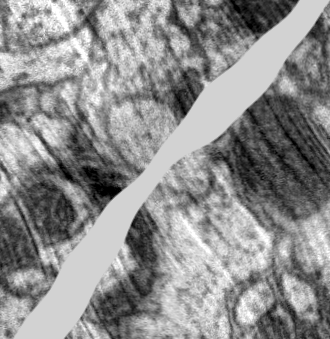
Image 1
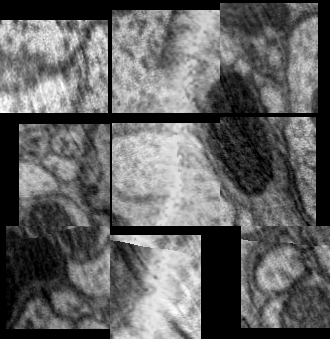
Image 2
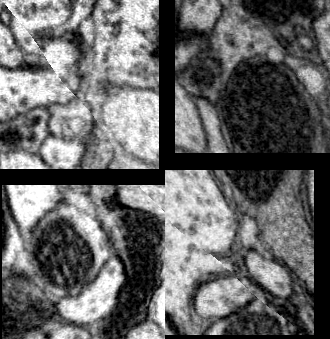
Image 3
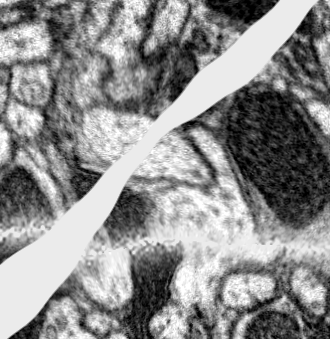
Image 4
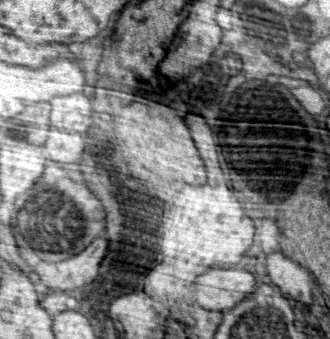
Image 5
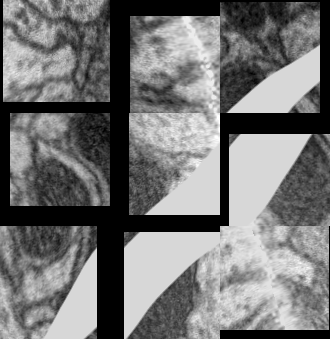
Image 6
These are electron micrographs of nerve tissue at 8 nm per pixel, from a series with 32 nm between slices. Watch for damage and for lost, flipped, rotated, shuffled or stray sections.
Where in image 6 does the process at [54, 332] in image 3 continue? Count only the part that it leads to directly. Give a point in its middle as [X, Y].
[32, 317]

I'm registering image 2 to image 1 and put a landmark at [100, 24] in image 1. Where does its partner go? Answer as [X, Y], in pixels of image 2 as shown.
[88, 63]

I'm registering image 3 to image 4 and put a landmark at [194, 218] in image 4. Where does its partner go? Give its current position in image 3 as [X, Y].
[173, 200]

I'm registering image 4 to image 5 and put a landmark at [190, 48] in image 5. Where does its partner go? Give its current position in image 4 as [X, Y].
[163, 26]

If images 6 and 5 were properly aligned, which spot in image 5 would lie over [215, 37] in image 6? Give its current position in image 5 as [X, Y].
[201, 35]

